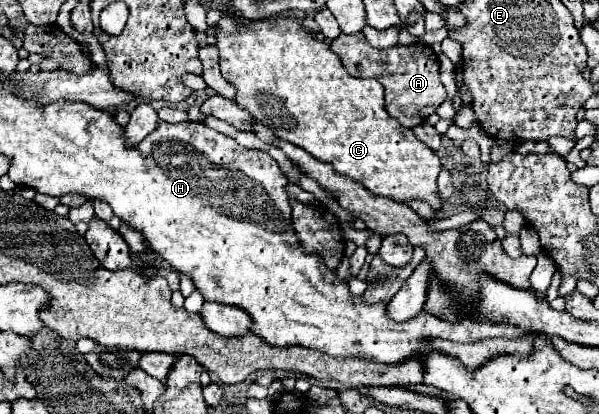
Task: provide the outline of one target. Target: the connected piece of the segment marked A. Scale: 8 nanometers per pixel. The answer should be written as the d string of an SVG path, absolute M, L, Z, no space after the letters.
M341 34L331 42L331 50L341 58L347 72L355 78L375 78L385 88L385 108L387 112L397 118L405 128L415 128L423 124L447 98L445 86L439 80L439 60L435 52L423 44L411 46L393 46L387 50L373 48L367 38L359 34Z

